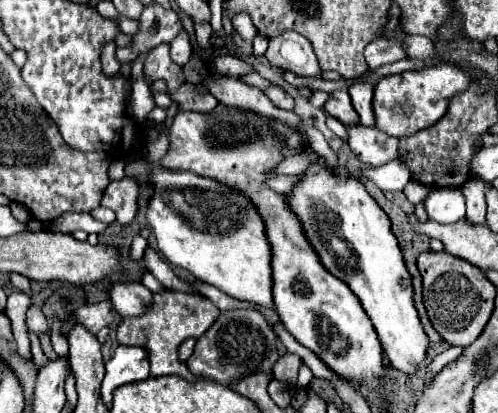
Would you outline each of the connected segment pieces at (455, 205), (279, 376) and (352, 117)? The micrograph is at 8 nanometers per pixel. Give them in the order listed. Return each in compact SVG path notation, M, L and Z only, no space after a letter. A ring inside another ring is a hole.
M434 188L428 192L422 204L426 208L428 218L440 224L458 222L466 214L464 194L460 194L458 188Z
M286 354L282 356L276 366L274 366L274 378L286 386L296 386L296 378L298 378L298 368L300 368L300 358L294 354Z
M334 90L334 92L330 92L324 108L332 116L336 116L344 126L350 126L352 122L358 122L356 110L352 110L352 102L350 102L350 96L348 96L346 90Z

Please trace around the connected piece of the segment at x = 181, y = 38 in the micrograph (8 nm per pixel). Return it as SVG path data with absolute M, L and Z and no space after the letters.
M182 30L172 42L170 42L170 56L178 66L186 66L192 54L192 46L190 46L190 36L186 30Z

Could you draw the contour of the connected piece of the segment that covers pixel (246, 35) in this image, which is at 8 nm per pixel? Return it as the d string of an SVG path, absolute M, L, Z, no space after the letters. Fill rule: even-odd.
M240 12L240 14L234 14L234 18L232 18L232 24L234 24L236 32L238 32L238 34L240 34L244 40L252 42L252 38L254 38L254 34L256 34L256 28L254 28L252 20L248 18L248 14L244 14L244 12Z

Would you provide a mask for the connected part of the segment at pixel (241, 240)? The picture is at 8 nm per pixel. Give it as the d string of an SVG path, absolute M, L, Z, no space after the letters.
M156 168L152 170L152 182L154 196L148 204L146 218L152 234L156 236L158 250L166 256L166 260L188 270L198 280L220 288L224 294L236 300L246 300L274 310L270 246L268 238L264 238L264 222L260 220L256 206L252 206L252 202L248 202L248 198L244 198L240 190L224 186L210 178L196 176L192 172L166 172L162 168Z

